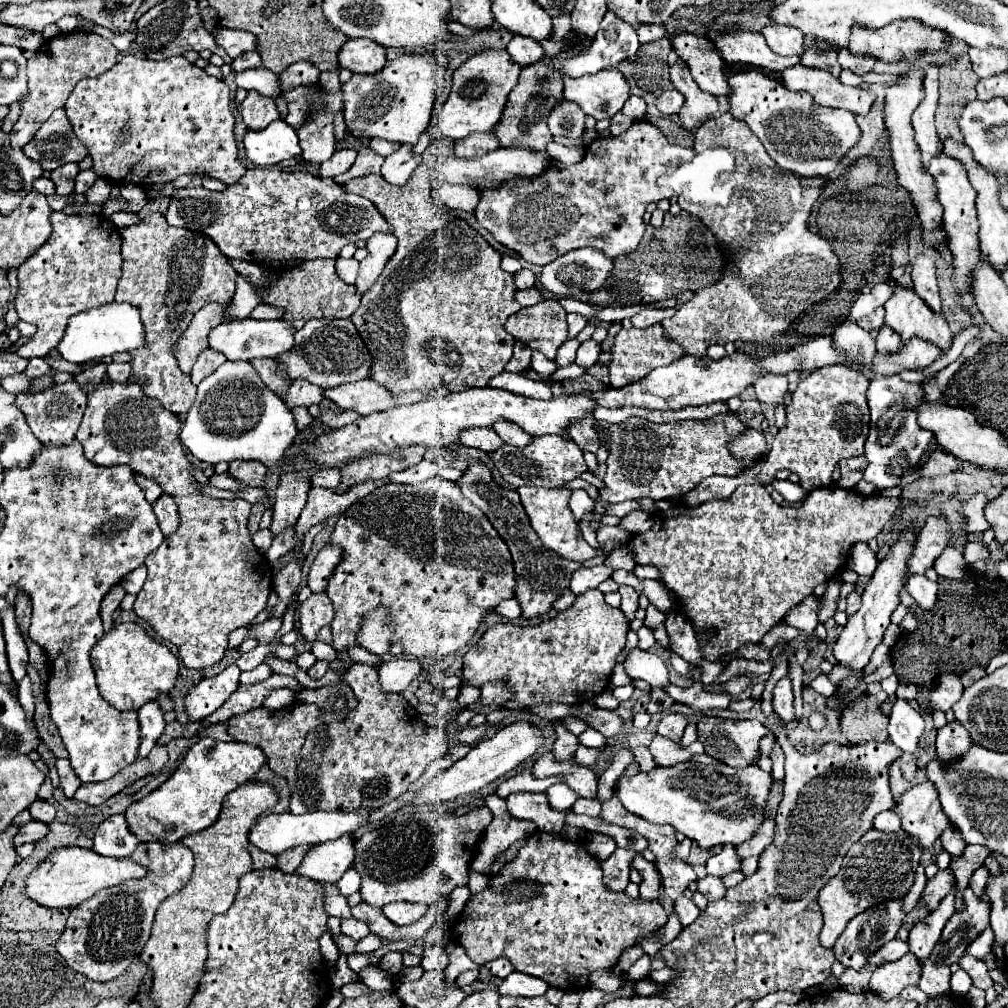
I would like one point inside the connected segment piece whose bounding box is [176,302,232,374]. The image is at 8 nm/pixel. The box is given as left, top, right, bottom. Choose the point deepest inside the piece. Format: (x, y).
(189, 347)

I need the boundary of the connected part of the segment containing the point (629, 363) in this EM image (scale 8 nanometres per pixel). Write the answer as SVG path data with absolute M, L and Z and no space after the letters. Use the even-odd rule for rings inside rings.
M654 324L646 330L638 330L638 328L622 328L618 332L618 336L614 338L614 346L610 348L610 354L612 354L612 362L608 364L608 370L610 370L610 384L614 388L622 388L626 384L632 384L632 382L638 382L642 378L646 378L654 368L658 366L666 366L674 360L678 360L684 350L680 344L672 342L666 334L664 334L664 328L662 324Z

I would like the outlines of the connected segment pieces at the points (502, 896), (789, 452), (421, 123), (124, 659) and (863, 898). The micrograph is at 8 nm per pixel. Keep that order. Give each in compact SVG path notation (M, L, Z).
M534 832L518 850L518 856L504 864L498 876L490 878L484 892L470 896L464 912L456 920L454 940L466 948L476 964L486 964L500 956L510 958L518 972L542 978L548 986L560 990L584 990L590 986L590 974L616 966L620 954L634 946L640 936L652 936L668 922L660 900L630 898L626 892L614 892L602 882L602 862L586 850L582 840L570 840L560 834Z
M824 366L814 370L794 390L792 402L786 406L786 428L778 430L770 444L770 454L756 462L756 466L736 474L736 478L712 476L700 482L694 490L684 496L684 502L698 506L710 498L728 498L740 484L750 484L754 480L772 484L776 472L788 468L800 476L800 486L810 492L814 488L830 486L830 476L834 466L842 458L852 458L864 454L864 442L870 430L870 410L868 410L868 378L846 366Z
M436 52L402 54L388 62L372 76L354 74L342 84L344 118L348 132L362 138L384 138L388 142L416 144L430 120L430 110L436 94L442 90L442 70L446 64Z
M136 622L114 624L112 630L106 632L96 646L92 646L90 662L100 694L116 706L116 710L138 710L146 702L156 700L160 694L170 692L178 676L176 656L164 644L154 642Z
M870 830L856 844L852 844L852 848L844 856L840 874L830 878L826 886L818 892L818 904L824 914L820 944L824 948L832 948L846 924L866 908L886 902L890 898L904 898L914 884L914 872L920 862L920 854L922 852L918 842L910 838L904 830L890 834Z

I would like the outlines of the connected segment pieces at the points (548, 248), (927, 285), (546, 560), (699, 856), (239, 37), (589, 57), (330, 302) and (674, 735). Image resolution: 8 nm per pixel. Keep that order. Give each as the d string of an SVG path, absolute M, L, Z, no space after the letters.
M636 120L626 132L618 136L596 138L586 148L586 154L578 164L550 160L552 166L548 166L548 170L536 178L512 178L508 182L500 182L498 188L480 186L480 202L474 210L474 216L480 226L492 232L500 244L536 266L544 266L554 258L584 246L602 250L610 258L616 258L636 250L646 228L642 220L646 206L650 202L660 202L674 196L672 186L664 178L668 178L680 162L688 162L692 158L694 148L670 144L658 126L646 120Z
M916 256L912 264L912 284L916 294L936 312L940 312L940 296L938 296L938 284L934 274L934 264L930 258Z
M474 462L474 466L466 470L464 476L458 480L458 486L470 502L474 502L480 510L484 510L484 514L488 516L488 520L492 522L492 526L498 530L498 534L504 538L504 542L508 544L512 552L516 580L518 580L516 600L522 606L522 616L532 618L532 616L542 616L544 612L548 612L552 608L552 602L570 584L572 572L578 570L582 564L560 558L558 554L552 554L550 550L546 550L542 542L538 540L538 536L534 534L534 530L530 528L528 516L520 504L518 492L514 488L504 488L498 482L494 482L490 470L486 470L482 464Z
M692 844L692 850L690 850L690 856L688 856L688 864L690 866L696 866L696 864L704 864L714 852L712 850L700 850L698 844Z
M222 28L220 34L214 36L216 42L232 56L240 56L244 52L252 52L252 50L258 50L258 38L254 34L248 34L244 30L228 30L228 28Z
M606 12L600 30L594 36L594 44L582 56L568 60L553 60L548 66L552 70L562 70L568 76L586 76L596 74L602 68L612 68L622 60L632 58L640 48L636 30L628 28L628 22Z
M230 258L228 262L236 272L250 278L250 282L264 292L266 304L286 308L286 314L282 318L290 320L298 330L312 318L350 318L350 314L356 312L360 306L360 296L356 292L356 286L348 286L336 276L335 259L318 258L312 262L304 262L284 272L278 280L268 280L254 262L238 258Z
M668 714L660 724L658 724L658 734L668 736L670 740L674 740L676 744L680 742L680 736L686 728L686 718L682 714Z

